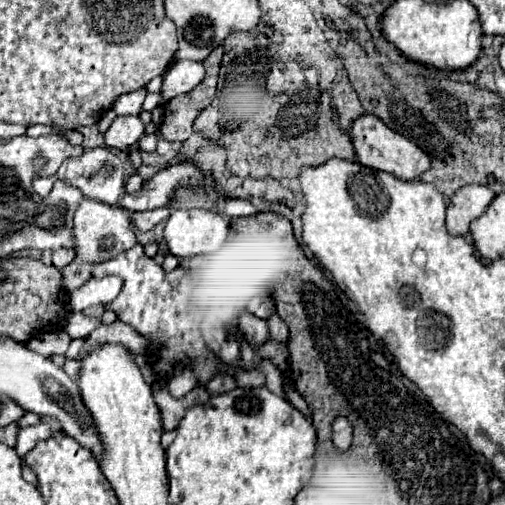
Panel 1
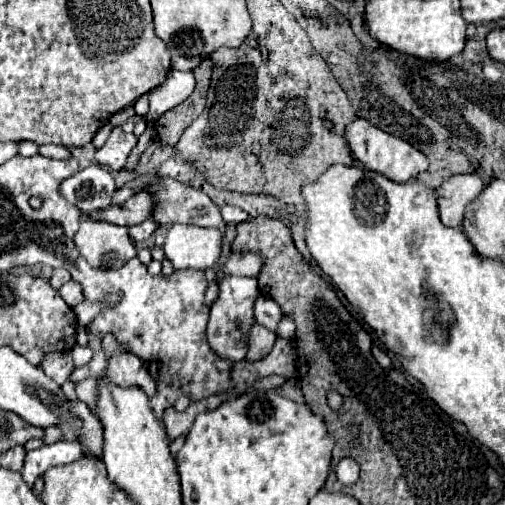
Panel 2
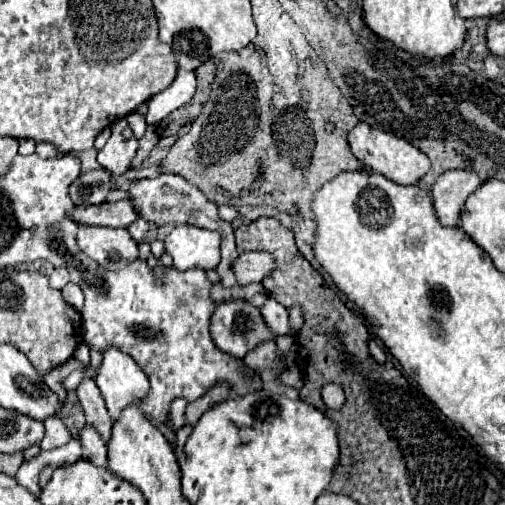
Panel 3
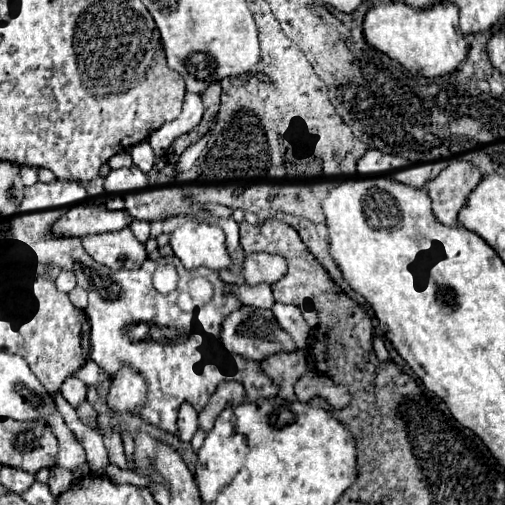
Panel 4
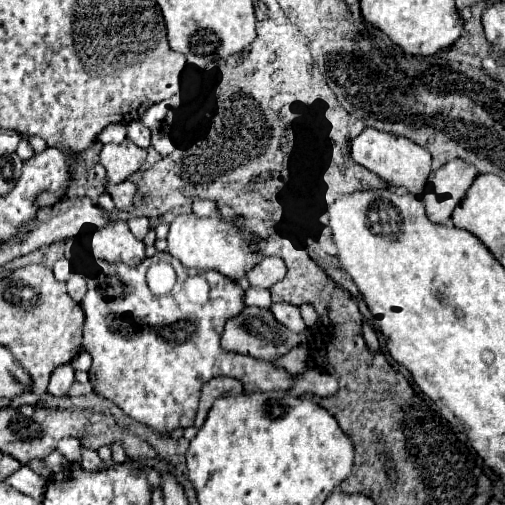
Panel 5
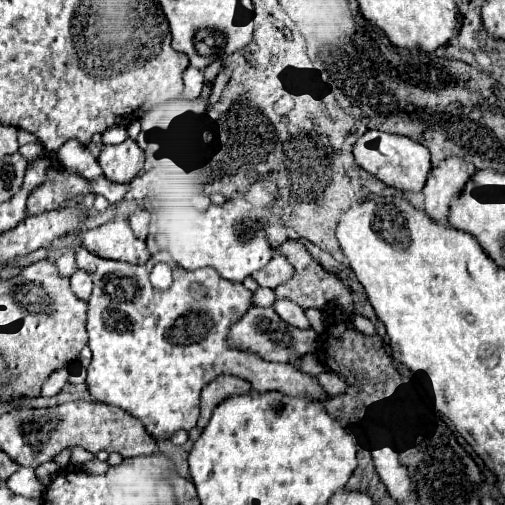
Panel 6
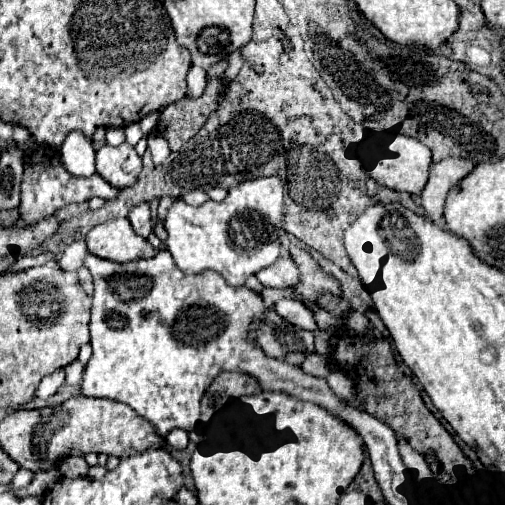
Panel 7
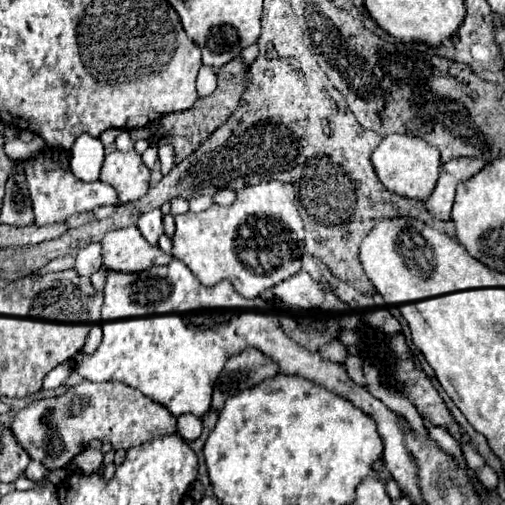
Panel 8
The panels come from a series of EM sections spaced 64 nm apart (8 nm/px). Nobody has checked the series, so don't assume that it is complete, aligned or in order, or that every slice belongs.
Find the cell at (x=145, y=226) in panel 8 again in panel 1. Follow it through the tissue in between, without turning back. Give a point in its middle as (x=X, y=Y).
(x=145, y=222)

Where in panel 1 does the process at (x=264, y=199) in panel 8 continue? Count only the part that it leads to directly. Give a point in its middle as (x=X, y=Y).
(x=189, y=233)

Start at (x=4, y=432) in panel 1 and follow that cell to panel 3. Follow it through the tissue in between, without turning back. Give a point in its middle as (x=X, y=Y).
(x=5, y=464)

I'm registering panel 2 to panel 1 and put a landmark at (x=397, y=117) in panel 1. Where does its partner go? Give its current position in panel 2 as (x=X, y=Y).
(x=387, y=115)

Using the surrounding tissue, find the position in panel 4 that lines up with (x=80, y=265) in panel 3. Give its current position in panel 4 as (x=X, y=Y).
(x=85, y=270)

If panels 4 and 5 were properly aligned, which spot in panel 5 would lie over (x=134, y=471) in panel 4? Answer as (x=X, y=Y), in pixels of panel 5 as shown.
(x=123, y=460)

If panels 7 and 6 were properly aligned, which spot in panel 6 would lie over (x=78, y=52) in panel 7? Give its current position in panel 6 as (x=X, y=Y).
(x=78, y=52)

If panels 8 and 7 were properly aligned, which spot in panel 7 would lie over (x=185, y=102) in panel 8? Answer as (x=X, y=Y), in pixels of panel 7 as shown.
(x=177, y=100)

